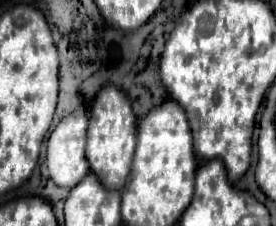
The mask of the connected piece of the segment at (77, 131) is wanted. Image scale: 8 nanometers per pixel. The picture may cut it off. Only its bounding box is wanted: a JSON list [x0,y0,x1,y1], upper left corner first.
[47,114,89,188]

